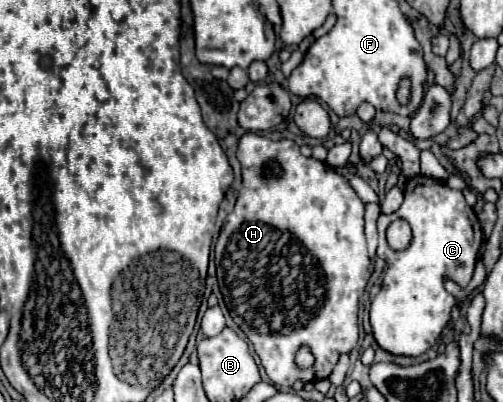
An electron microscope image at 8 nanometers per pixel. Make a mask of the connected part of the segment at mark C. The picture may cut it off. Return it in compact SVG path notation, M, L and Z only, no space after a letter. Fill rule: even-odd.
M422 174L406 180L402 206L392 214L378 216L376 254L384 258L386 270L382 288L372 300L370 324L376 342L384 350L404 356L420 356L428 352L456 306L454 296L444 288L444 280L458 280L458 286L470 282L482 240L478 218L460 190L452 190L444 180L434 180ZM396 218L406 218L412 228L412 242L400 252L392 250L386 242L386 228Z

